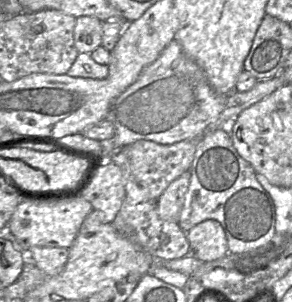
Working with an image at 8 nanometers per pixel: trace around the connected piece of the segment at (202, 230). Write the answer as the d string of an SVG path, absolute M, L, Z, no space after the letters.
M213 219L205 220L187 233L190 253L200 261L214 261L228 252L227 237L222 225Z

